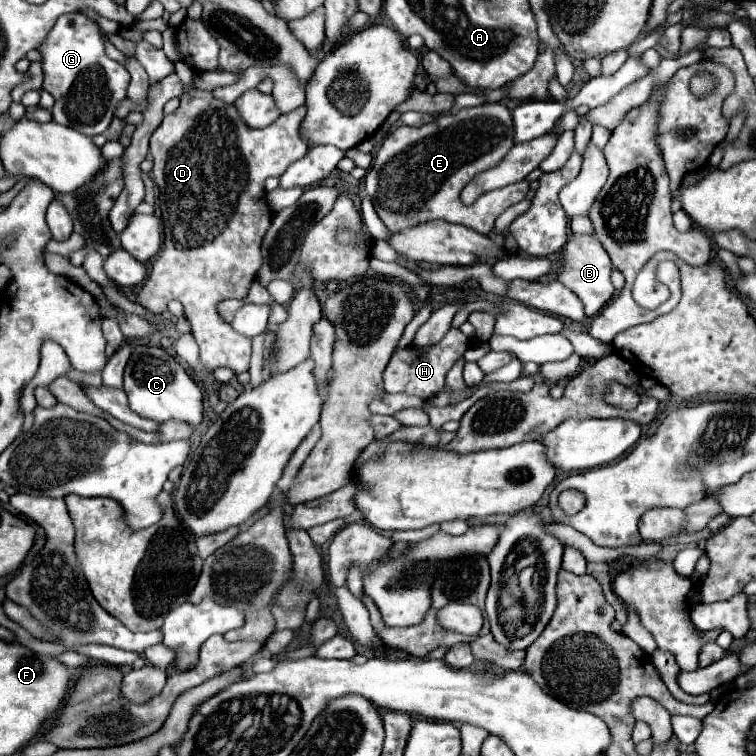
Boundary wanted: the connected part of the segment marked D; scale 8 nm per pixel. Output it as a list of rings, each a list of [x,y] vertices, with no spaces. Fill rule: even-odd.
[[[189,90],[181,96],[175,112],[167,114],[151,136],[149,152],[153,154],[153,180],[161,190],[159,208],[163,214],[163,250],[155,256],[151,274],[143,282],[137,302],[155,314],[163,314],[171,300],[179,300],[193,328],[199,346],[201,364],[213,374],[215,368],[227,366],[235,374],[249,370],[251,338],[241,336],[217,314],[217,304],[225,298],[245,298],[257,268],[261,266],[261,240],[271,224],[271,212],[265,202],[263,182],[269,176],[281,176],[289,164],[303,158],[307,144],[299,138],[299,124],[306,115],[306,106],[280,115],[267,128],[253,130],[241,124],[237,110],[229,104],[217,104],[211,92]],[[181,142],[181,152],[171,152]]]

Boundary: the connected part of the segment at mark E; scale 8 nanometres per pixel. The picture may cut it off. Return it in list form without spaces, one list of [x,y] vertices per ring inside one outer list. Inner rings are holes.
[[[505,104],[463,108],[457,114],[437,116],[437,120],[421,128],[403,124],[385,136],[379,156],[375,156],[373,166],[369,168],[365,176],[367,196],[391,232],[441,218],[473,228],[479,234],[489,234],[495,218],[505,208],[525,198],[529,184],[519,182],[495,192],[487,192],[471,206],[461,204],[459,192],[477,172],[495,166],[511,146],[513,120]]]

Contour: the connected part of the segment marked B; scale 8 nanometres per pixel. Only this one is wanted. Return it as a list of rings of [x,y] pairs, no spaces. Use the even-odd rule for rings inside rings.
[[[573,234],[567,246],[563,248],[563,256],[565,260],[569,260],[569,268],[565,268],[565,272],[559,272],[559,282],[563,282],[569,290],[573,290],[581,298],[587,316],[595,316],[615,294],[615,288],[611,284],[613,264],[609,262],[609,254],[601,248],[597,238]]]

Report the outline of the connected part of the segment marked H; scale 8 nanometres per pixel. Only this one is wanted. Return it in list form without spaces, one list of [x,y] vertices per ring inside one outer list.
[[[451,328],[441,338],[441,342],[437,342],[433,346],[427,346],[427,348],[417,348],[417,346],[397,348],[395,354],[391,356],[385,372],[383,372],[385,390],[387,392],[407,392],[407,394],[415,394],[415,396],[427,400],[429,396],[437,394],[445,386],[445,374],[451,370],[451,366],[457,362],[457,358],[463,356],[467,346],[469,346],[467,336],[461,334],[457,328]]]

